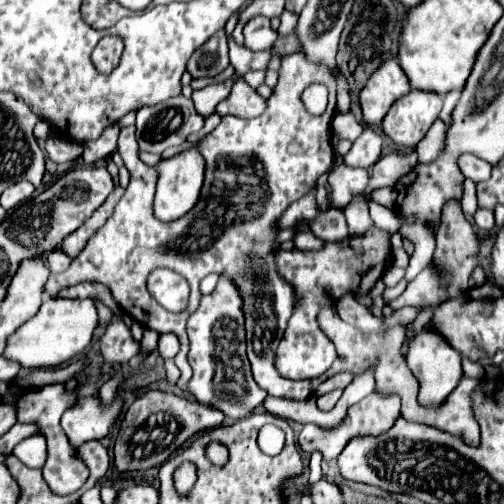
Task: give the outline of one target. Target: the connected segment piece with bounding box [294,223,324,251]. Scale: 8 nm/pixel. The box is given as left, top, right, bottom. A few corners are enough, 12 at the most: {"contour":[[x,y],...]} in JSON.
{"contour":[[300,223],[294,237],[296,249],[314,251],[324,243],[322,239]]}

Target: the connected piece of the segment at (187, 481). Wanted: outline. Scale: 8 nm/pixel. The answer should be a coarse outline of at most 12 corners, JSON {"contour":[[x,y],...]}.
{"contour":[[186,461],[176,469],[174,483],[180,493],[190,491],[197,479],[195,465]]}

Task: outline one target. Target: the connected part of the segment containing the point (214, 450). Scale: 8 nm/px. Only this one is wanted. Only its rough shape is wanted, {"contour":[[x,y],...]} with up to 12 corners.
{"contour":[[210,443],[206,453],[210,461],[222,466],[228,451],[222,443]]}

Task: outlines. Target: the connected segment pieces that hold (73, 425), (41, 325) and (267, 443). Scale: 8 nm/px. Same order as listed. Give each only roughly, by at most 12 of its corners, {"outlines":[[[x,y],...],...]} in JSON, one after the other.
{"outlines":[[[78,397],[62,429],[74,447],[102,441],[120,419],[122,397],[106,405]],[[46,299],[8,337],[24,369],[62,365],[90,345],[92,299]],[[274,425],[258,432],[261,451],[276,456],[285,444],[285,433]]]}

